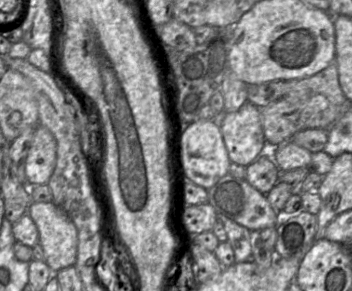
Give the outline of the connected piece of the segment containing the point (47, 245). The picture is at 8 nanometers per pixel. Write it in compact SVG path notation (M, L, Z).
M32 202L27 213L39 232L45 263L53 272L75 266L78 233L67 213L53 202Z

